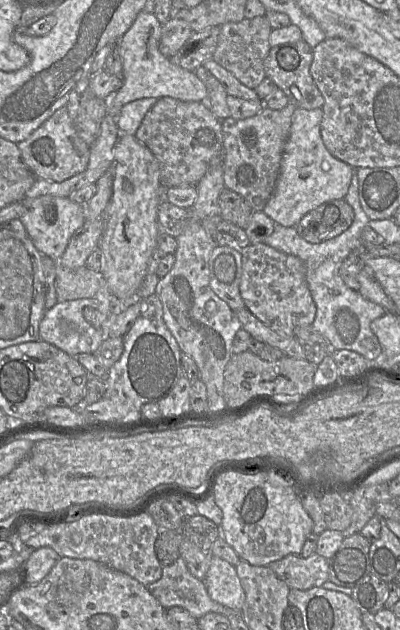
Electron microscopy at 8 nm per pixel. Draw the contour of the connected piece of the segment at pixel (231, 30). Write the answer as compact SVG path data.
M265 16L225 23L220 26L218 43L212 59L231 72L242 84L255 90L266 77L263 63L271 48L271 30L272 27Z

